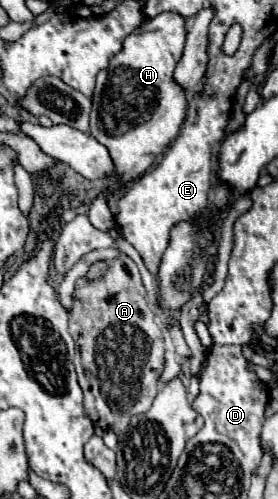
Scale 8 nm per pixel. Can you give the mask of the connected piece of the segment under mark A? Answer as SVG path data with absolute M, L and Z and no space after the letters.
M128 255L116 257L100 279L80 277L76 281L68 331L76 341L74 365L78 383L84 393L84 413L92 419L94 427L114 433L126 431L130 419L138 413L148 411L148 407L152 405L160 389L158 379L164 369L164 333L156 313L152 313L146 303L146 289L142 285L138 265Z

